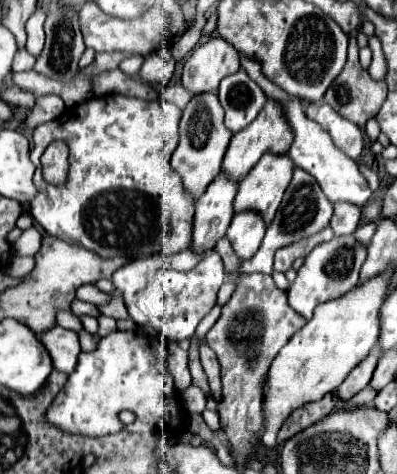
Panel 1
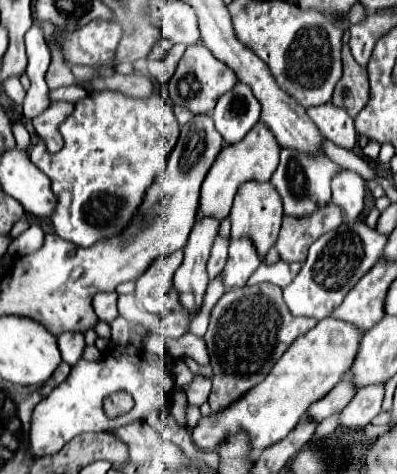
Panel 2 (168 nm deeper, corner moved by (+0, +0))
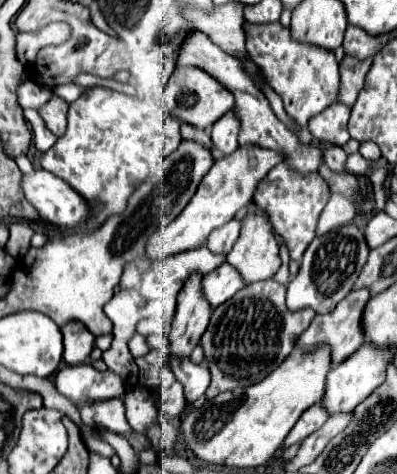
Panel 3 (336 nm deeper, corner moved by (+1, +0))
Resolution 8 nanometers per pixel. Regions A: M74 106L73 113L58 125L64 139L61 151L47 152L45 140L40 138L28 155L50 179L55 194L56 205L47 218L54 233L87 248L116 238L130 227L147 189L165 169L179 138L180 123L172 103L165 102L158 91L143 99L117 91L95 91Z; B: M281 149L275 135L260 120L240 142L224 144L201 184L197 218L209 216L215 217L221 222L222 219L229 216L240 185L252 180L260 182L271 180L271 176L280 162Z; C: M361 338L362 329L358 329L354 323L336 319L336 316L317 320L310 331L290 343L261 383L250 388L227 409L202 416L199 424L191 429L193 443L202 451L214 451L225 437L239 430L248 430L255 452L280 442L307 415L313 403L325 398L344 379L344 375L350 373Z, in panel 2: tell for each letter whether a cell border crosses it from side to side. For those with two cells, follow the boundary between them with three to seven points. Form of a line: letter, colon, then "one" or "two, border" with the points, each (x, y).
A: one
B: one
C: one

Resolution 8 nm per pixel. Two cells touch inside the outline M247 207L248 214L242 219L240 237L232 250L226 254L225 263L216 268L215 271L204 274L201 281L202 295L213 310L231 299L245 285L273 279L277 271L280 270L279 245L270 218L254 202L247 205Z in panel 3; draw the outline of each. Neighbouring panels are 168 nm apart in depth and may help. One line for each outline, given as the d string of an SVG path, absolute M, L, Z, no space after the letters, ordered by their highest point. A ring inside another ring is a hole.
M254 204L247 205L248 214L242 219L242 230L240 237L232 247L232 250L226 254L225 262L232 265L232 268L238 271L245 285L251 285L259 281L273 279L277 271L280 270L281 258L279 255L279 245L277 236L273 232L270 218L265 211Z
M228 262L220 265L215 271L204 274L201 281L202 295L213 310L231 299L244 286L244 280L238 271Z

